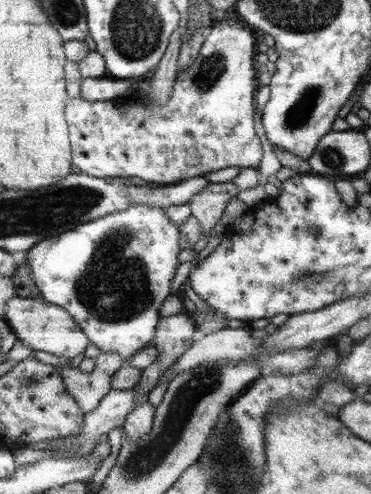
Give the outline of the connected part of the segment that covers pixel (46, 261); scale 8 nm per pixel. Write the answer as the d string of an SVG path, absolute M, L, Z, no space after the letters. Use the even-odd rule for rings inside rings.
M132 203L124 210L89 220L42 240L28 250L26 262L41 296L56 306L65 307L88 335L89 342L96 344L101 352L118 352L126 363L134 354L152 344L157 334L160 306L171 297L172 278L182 249L180 242L180 225L171 221L165 208Z

